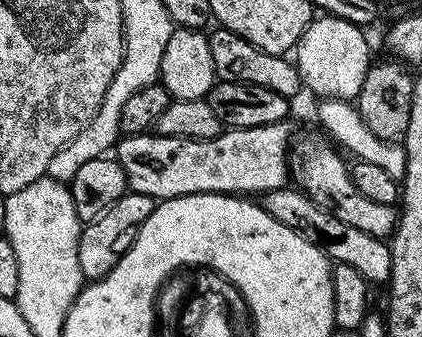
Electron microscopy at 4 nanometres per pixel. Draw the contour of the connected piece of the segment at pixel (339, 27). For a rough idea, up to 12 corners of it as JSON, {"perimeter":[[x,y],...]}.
{"perimeter":[[310,22],[296,46],[302,84],[353,102],[370,69],[359,26]]}

